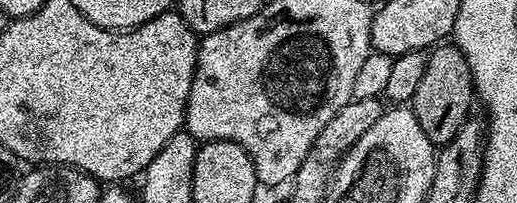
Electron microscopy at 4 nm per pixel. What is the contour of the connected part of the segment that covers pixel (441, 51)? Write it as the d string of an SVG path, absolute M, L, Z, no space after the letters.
M439 44L433 47L426 55L426 67L420 85L408 103L420 128L424 128L424 136L428 136L435 147L448 145L452 136L456 136L456 132L460 132L462 125L471 117L470 105L473 102L476 102L474 77L462 49L456 44Z

